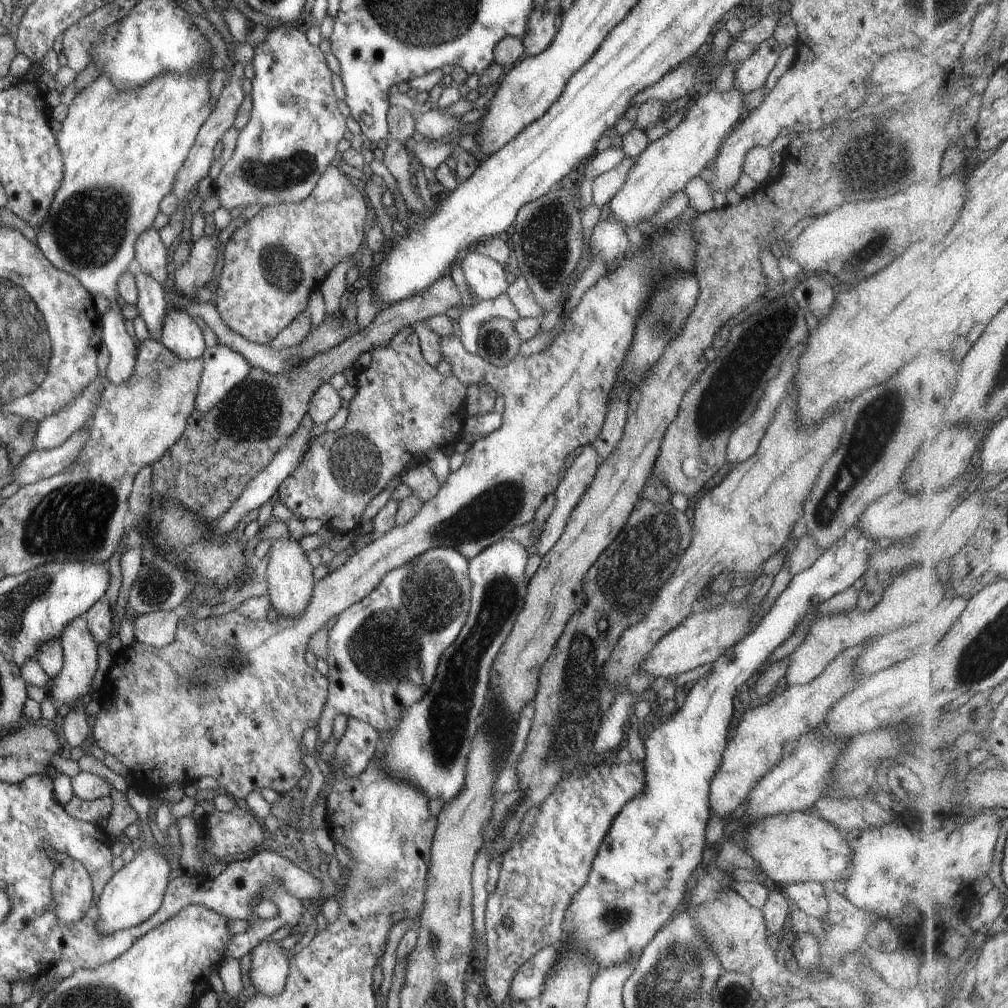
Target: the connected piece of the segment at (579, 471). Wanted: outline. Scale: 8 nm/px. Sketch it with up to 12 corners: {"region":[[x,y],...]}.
{"region":[[592,443],[565,470],[556,505],[536,544],[541,557],[556,544],[593,481],[599,453]]}

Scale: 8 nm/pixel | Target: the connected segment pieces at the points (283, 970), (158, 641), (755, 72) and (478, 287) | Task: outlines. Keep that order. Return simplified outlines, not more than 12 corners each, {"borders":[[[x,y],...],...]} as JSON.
{"borders":[[[264,940],[251,953],[251,987],[280,994],[289,973],[286,951]],[[175,611],[142,613],[133,622],[145,645],[174,642]],[[773,36],[735,72],[743,95],[764,87],[784,49]],[[471,249],[461,269],[480,300],[507,292],[504,266]]]}

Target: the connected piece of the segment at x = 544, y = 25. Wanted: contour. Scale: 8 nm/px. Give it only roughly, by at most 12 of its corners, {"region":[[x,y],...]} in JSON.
{"region":[[546,5],[533,9],[522,38],[524,57],[551,45],[560,12]]}

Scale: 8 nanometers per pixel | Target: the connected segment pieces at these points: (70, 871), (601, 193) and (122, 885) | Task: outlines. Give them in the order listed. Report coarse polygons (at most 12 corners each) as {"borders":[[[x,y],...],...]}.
{"borders":[[[48,846],[57,921],[72,926],[94,902],[79,860]],[[637,158],[594,179],[593,202],[604,206],[623,187]],[[148,845],[114,873],[98,899],[103,935],[148,920],[172,868]]]}

